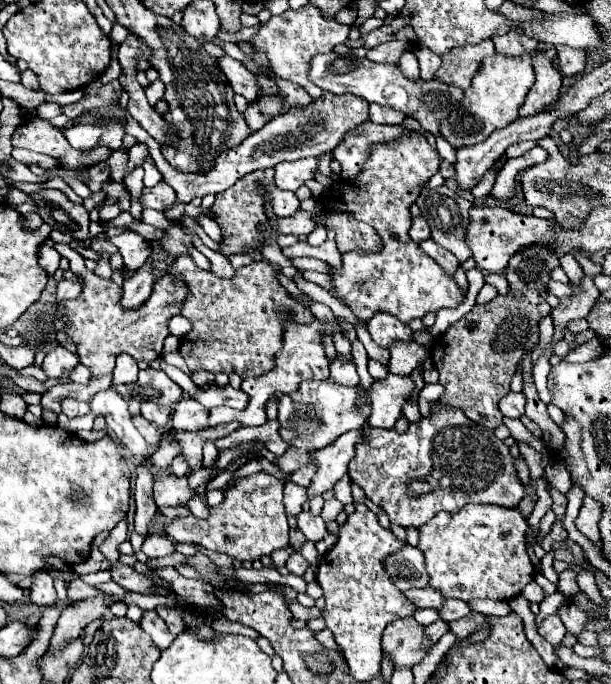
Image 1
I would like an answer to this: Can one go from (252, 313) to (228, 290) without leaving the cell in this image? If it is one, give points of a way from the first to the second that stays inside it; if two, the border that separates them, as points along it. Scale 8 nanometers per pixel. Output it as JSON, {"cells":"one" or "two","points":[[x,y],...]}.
{"cells":"one","points":[[242,300]]}

